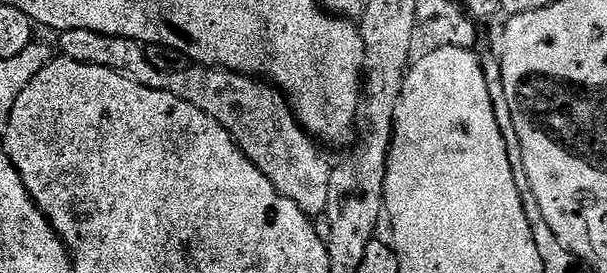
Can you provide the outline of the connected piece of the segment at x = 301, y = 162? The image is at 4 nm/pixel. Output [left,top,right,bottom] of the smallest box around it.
[58,30,333,218]

